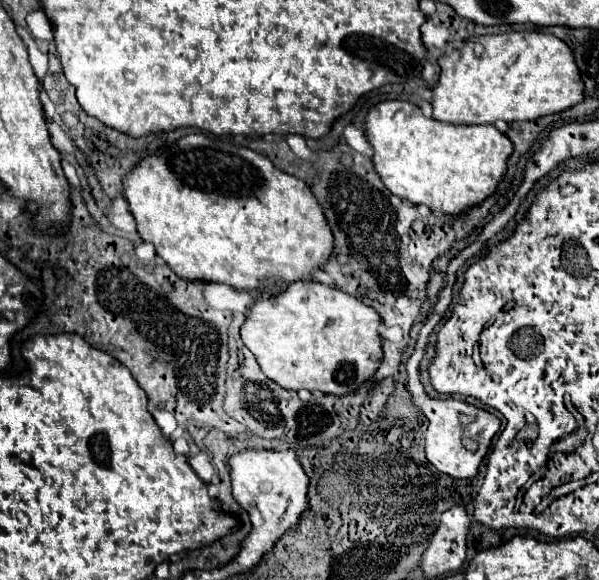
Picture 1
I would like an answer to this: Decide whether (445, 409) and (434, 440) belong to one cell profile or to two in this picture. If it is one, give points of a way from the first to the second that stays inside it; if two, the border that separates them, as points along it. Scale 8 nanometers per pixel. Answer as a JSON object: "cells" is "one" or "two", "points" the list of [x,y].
{"cells":"one","points":[[447,426]]}

